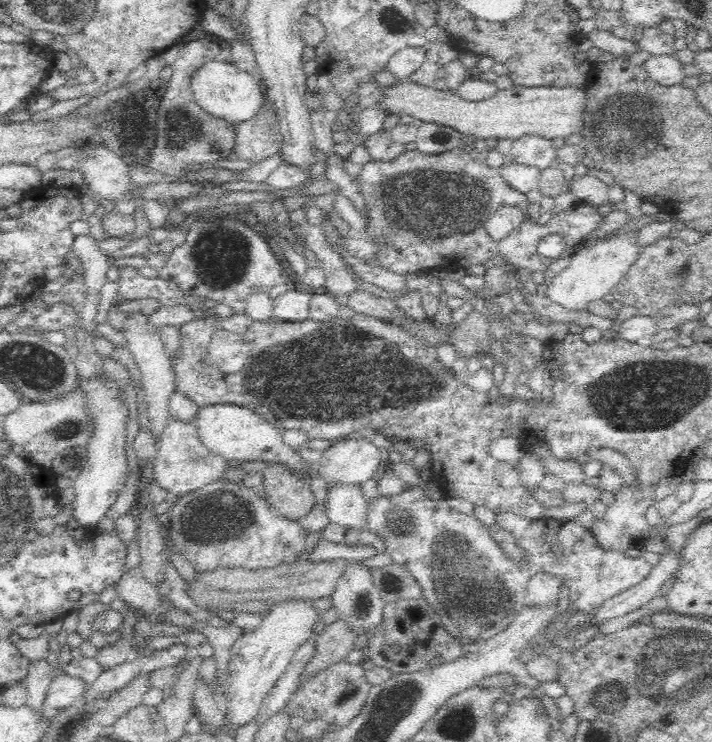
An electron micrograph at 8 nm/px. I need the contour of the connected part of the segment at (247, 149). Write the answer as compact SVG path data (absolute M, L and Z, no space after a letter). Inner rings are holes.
M266 100L247 119L234 127L233 150L252 165L274 156L281 143L275 110Z

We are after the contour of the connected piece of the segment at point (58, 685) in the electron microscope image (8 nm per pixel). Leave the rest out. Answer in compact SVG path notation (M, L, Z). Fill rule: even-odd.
M68 675L54 677L43 696L44 708L56 712L64 711L80 698L85 686L79 678Z

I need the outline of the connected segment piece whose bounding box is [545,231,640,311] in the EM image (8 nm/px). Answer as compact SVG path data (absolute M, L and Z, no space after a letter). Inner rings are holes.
M630 231L612 238L601 239L580 251L576 250L569 257L569 265L550 280L545 292L547 297L568 311L588 309L592 302L603 299L617 286L622 275L636 258L640 246L633 244L634 233Z

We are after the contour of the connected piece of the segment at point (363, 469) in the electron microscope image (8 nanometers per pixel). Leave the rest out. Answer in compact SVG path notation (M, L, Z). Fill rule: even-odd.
M352 436L327 448L318 469L326 482L339 480L360 486L373 479L380 460L380 448L369 439Z

